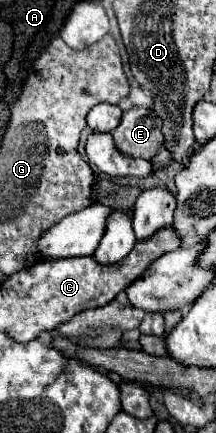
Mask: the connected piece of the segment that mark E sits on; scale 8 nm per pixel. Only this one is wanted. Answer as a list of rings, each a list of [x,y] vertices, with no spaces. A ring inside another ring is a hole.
[[[131,107],[125,111],[121,123],[111,135],[117,149],[131,157],[153,159],[163,145],[161,119],[145,107]]]

